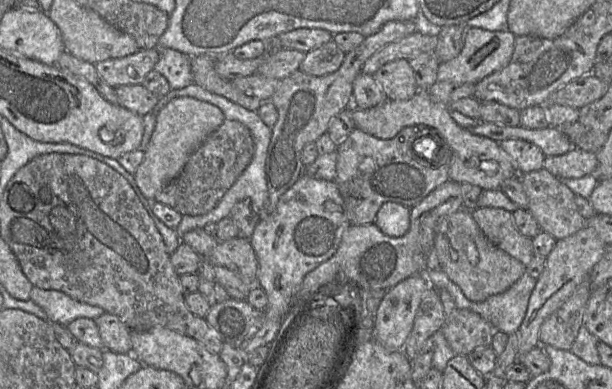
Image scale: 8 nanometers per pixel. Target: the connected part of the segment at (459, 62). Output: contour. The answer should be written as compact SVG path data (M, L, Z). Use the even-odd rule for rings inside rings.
M465 26L464 46L461 52L452 60L440 62L437 71L437 81L476 84L507 65L514 52L515 38L516 36L509 30L490 31Z

